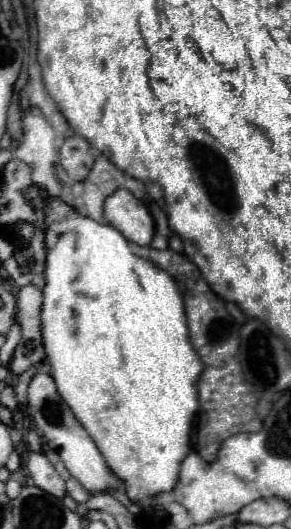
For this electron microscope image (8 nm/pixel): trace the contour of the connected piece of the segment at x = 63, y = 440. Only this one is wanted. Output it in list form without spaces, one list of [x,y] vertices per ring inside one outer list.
[[[36,374],[28,386],[28,408],[30,416],[34,420],[36,430],[42,434],[42,438],[48,442],[48,446],[58,452],[60,460],[64,462],[70,476],[74,476],[90,494],[104,494],[114,492],[122,482],[118,476],[106,466],[104,456],[96,448],[94,440],[88,436],[88,432],[78,424],[74,414],[70,412],[68,404],[58,396],[56,384],[50,374]]]

